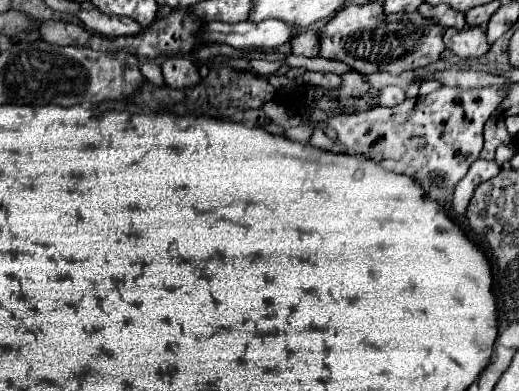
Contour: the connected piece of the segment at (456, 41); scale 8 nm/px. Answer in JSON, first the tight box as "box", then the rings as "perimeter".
{"box":[445,25,489,59],"perimeter":[[[465,25],[465,29],[447,29],[445,33],[445,45],[459,55],[461,59],[467,57],[481,57],[483,53],[489,51],[489,43],[485,37],[485,29],[483,27],[469,27]]]}

